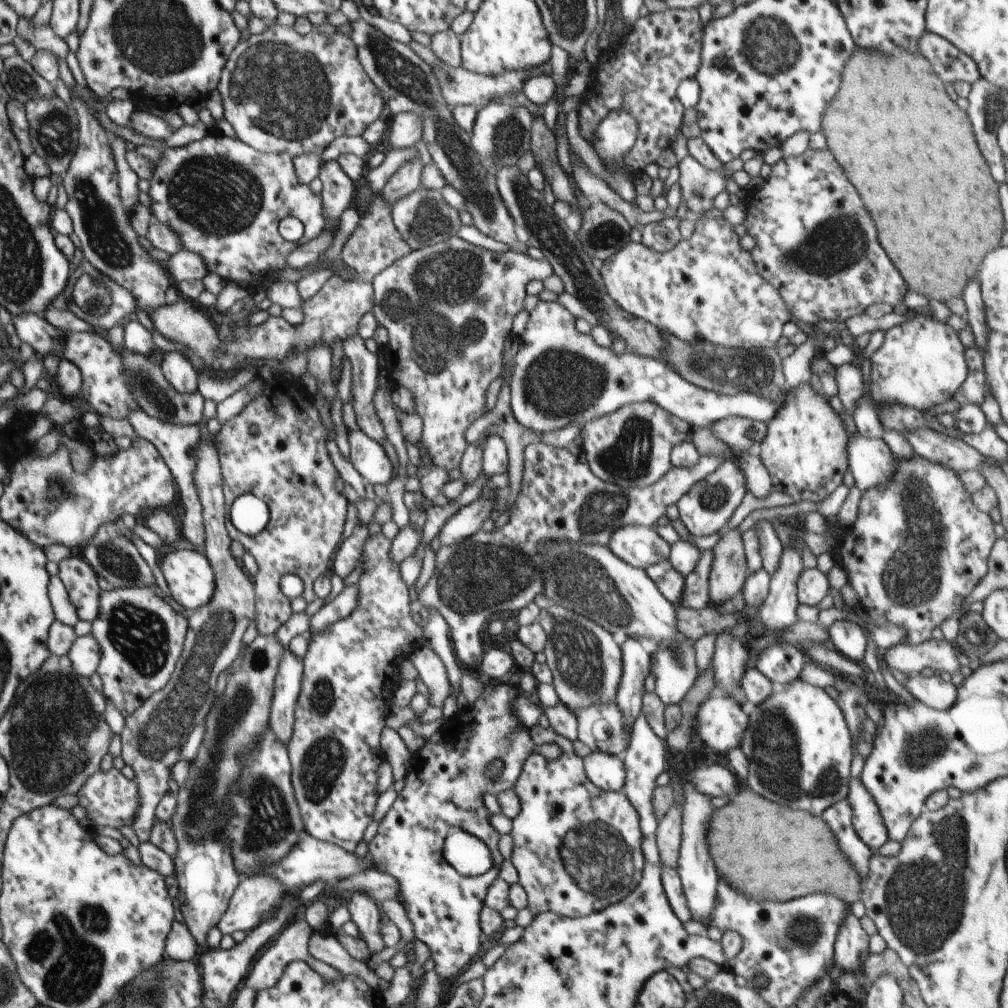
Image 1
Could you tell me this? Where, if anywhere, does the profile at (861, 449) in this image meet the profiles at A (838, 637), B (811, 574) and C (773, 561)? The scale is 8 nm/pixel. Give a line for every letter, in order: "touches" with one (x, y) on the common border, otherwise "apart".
A: apart
B: apart
C: apart

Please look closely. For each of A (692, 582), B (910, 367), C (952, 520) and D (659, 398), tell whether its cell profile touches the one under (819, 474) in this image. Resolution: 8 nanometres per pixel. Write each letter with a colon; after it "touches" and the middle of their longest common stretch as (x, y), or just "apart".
A: apart
B: apart
C: apart
D: touches (778, 408)

